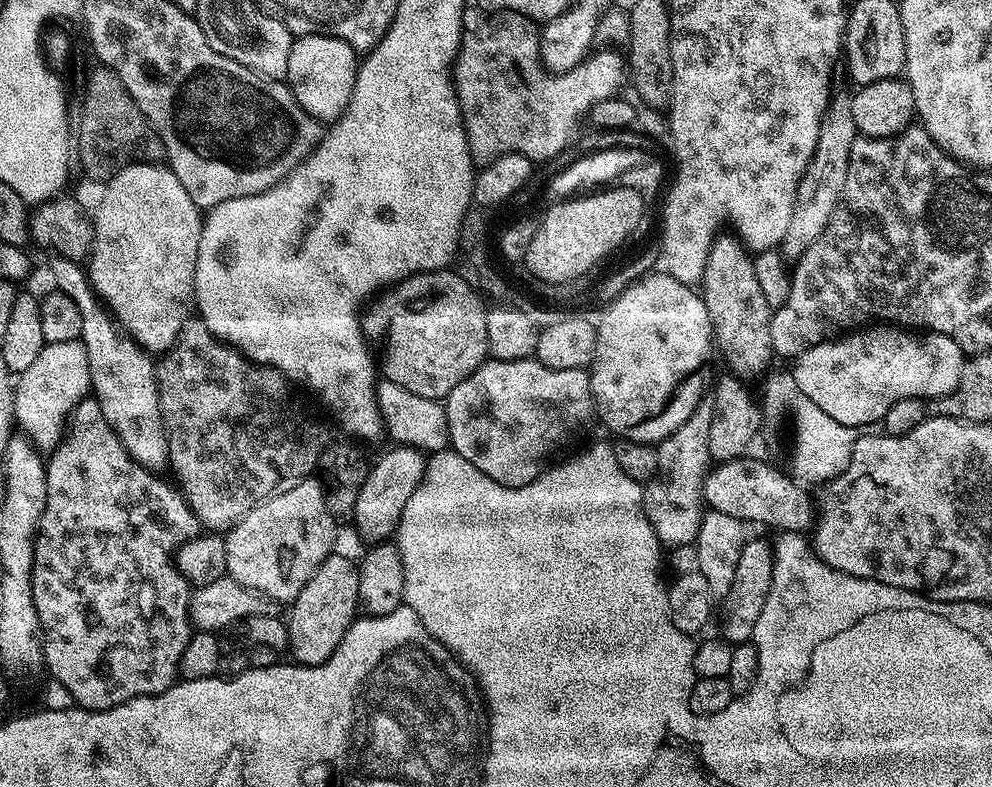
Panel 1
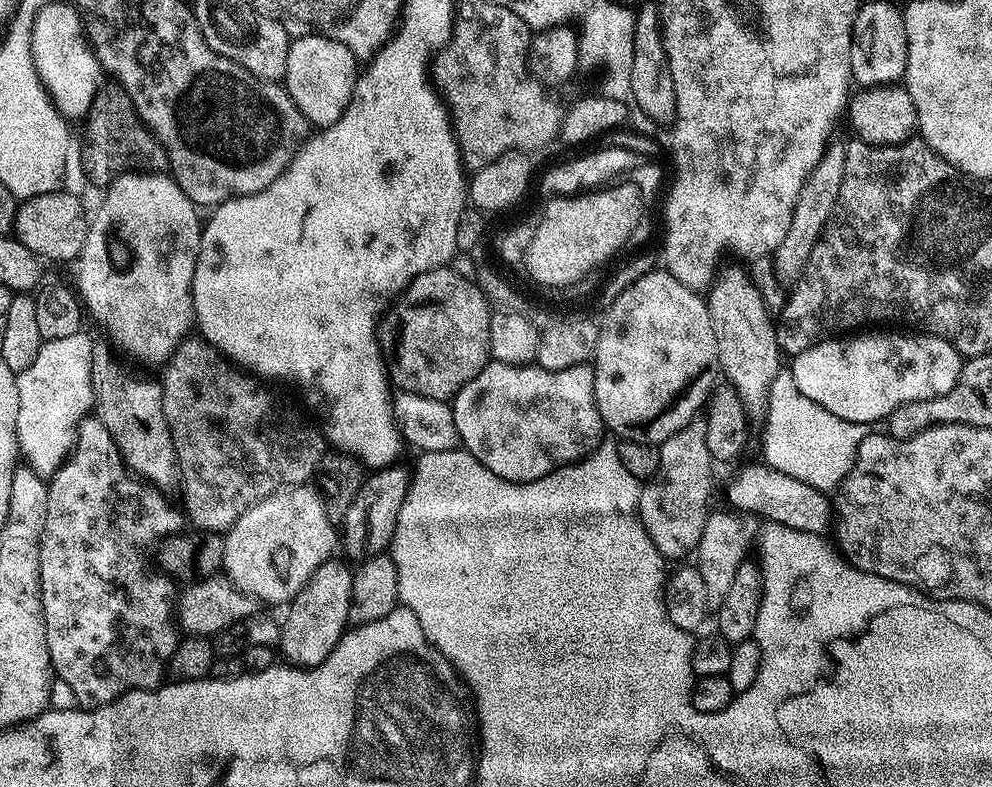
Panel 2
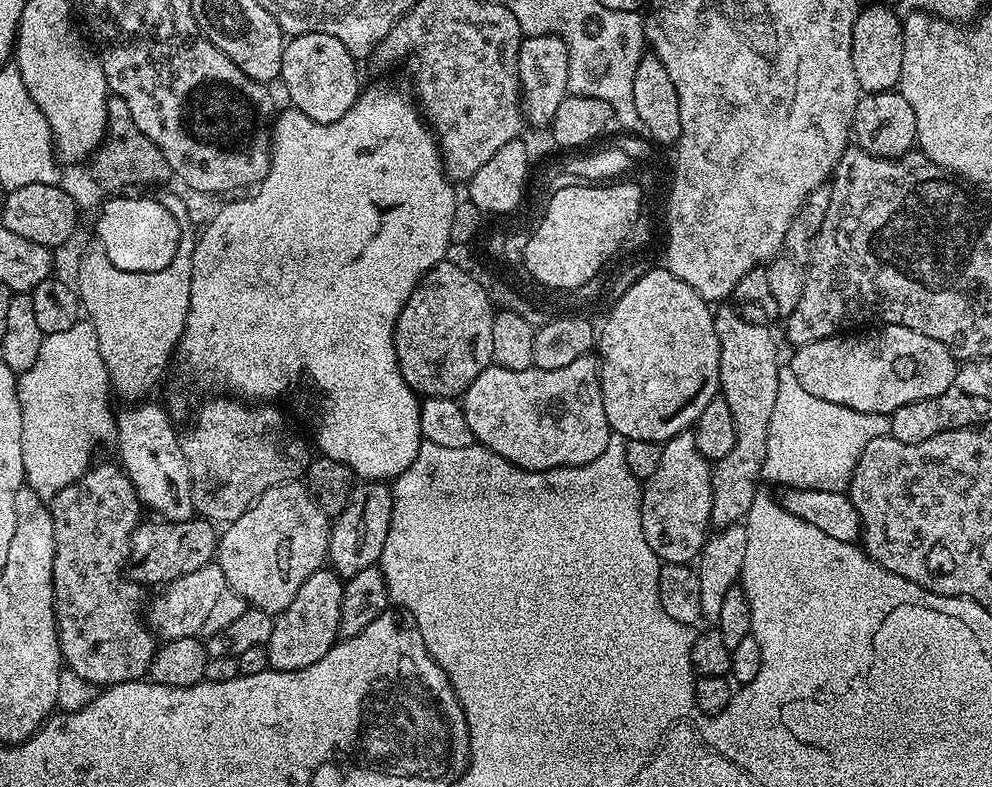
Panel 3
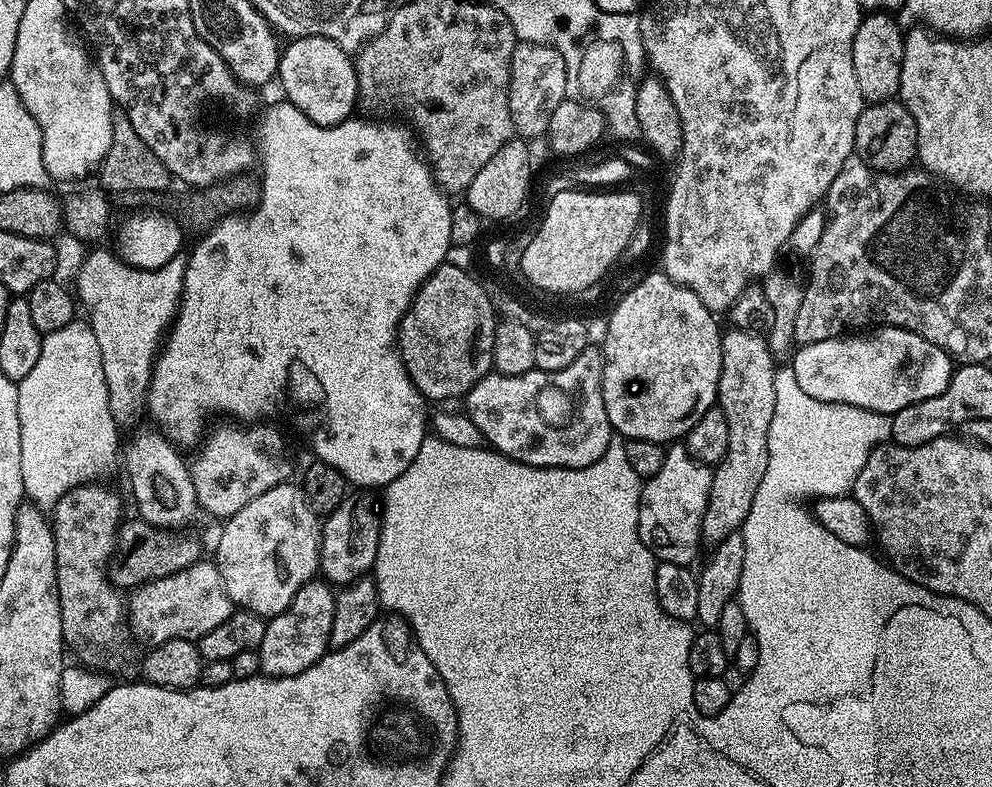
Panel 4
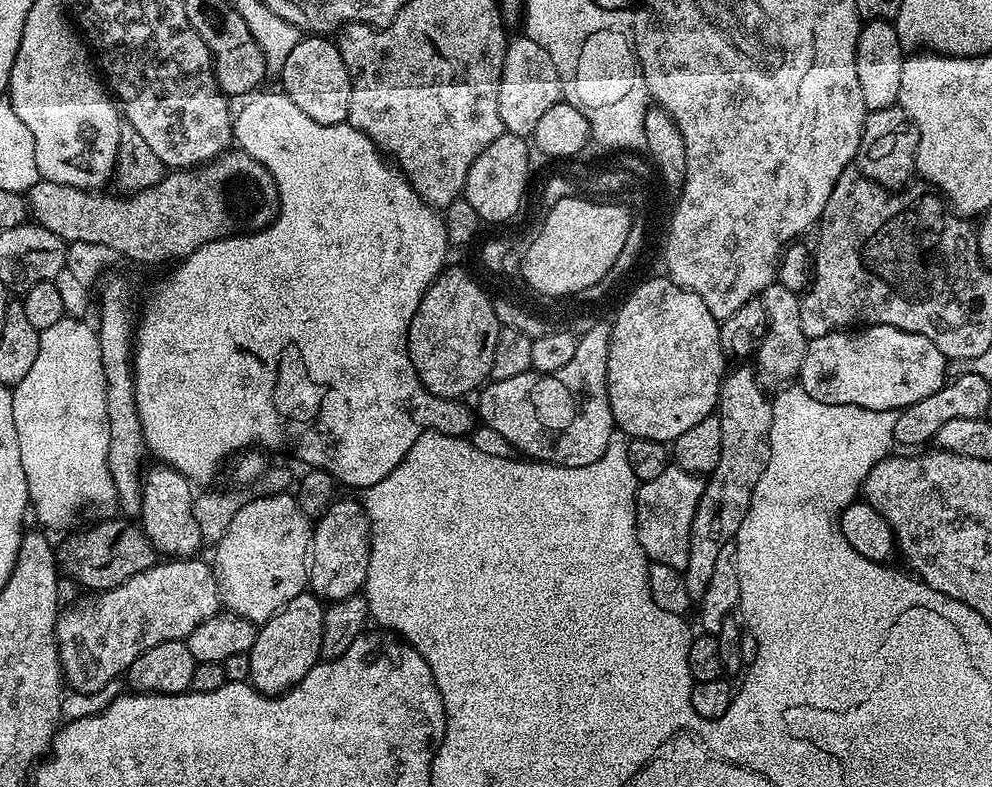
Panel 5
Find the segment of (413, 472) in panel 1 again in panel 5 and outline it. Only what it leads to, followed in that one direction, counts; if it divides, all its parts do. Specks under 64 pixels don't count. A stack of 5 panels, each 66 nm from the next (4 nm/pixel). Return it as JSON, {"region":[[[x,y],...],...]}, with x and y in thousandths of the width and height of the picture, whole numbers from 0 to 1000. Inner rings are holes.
{"region":[[[340,634],[318,662],[315,672],[315,704],[310,718],[314,751],[328,765],[360,756],[369,740],[375,698],[375,666],[367,652],[366,639]]]}

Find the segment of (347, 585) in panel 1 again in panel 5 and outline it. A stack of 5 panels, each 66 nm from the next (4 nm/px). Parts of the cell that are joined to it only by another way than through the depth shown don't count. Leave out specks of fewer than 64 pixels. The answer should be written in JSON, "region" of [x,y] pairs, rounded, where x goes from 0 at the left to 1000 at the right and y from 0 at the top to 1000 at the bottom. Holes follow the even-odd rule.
{"region":[[[307,750],[292,760],[283,778],[278,778],[261,794],[256,821],[249,828],[252,836],[250,864],[254,873],[267,879],[269,884],[281,884],[283,879],[289,879],[300,867],[304,867],[313,850],[324,842],[328,771],[328,764]]]}

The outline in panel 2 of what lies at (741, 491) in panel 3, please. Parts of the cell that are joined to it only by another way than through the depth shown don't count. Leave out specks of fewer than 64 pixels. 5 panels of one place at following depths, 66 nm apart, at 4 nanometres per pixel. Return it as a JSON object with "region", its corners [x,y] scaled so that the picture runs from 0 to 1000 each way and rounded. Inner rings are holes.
{"region":[[[749,339],[738,341],[725,349],[722,360],[713,367],[712,385],[716,414],[720,414],[724,460],[729,482],[738,489],[748,511],[755,535],[773,535],[776,490],[788,471],[788,449],[782,433],[782,414],[764,368]]]}

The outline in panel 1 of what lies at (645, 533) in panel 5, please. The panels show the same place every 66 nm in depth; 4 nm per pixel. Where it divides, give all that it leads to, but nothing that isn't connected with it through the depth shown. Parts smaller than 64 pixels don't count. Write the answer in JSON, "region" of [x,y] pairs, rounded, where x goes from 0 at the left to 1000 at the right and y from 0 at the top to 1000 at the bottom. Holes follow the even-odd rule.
{"region":[[[717,507],[710,510],[662,568],[662,598],[649,620],[649,651],[670,698],[701,693],[706,665],[710,661],[710,610],[719,588],[716,577],[716,536],[720,531]]]}

